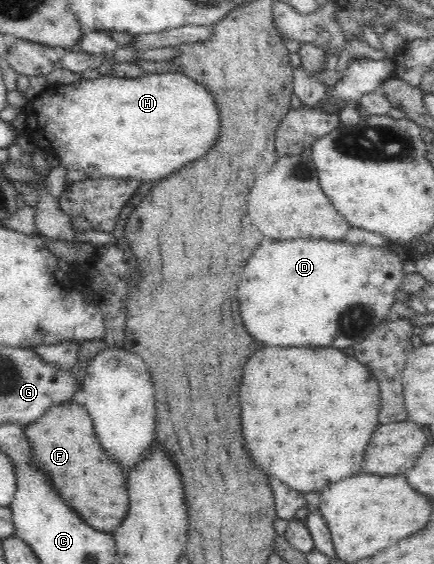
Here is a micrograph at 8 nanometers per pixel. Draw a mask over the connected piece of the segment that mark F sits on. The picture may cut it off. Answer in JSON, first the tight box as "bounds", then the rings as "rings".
{"bounds":[24,402,128,534],"rings":[[[62,402],[47,408],[38,421],[24,429],[24,433],[32,445],[34,465],[46,473],[62,499],[88,526],[109,534],[114,531],[128,513],[126,477],[102,451],[94,435],[92,418],[82,402]]]}

